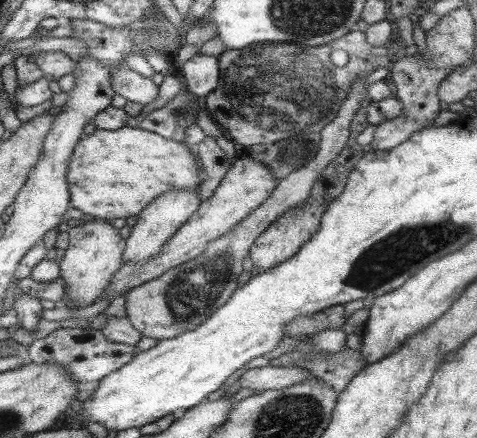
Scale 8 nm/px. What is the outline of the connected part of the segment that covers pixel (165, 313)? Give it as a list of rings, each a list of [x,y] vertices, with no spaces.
[[[359,78],[345,99],[337,117],[325,129],[320,131],[321,143],[315,158],[305,167],[291,173],[276,185],[275,191],[266,203],[239,223],[229,234],[213,241],[201,256],[172,267],[163,276],[159,276],[143,285],[130,289],[125,296],[128,321],[145,337],[157,340],[173,339],[187,331],[197,329],[209,320],[231,299],[239,287],[239,275],[243,271],[243,261],[249,256],[255,242],[289,209],[305,202],[312,193],[321,171],[335,160],[349,141],[349,127],[356,117],[357,110],[367,101],[365,79]]]

